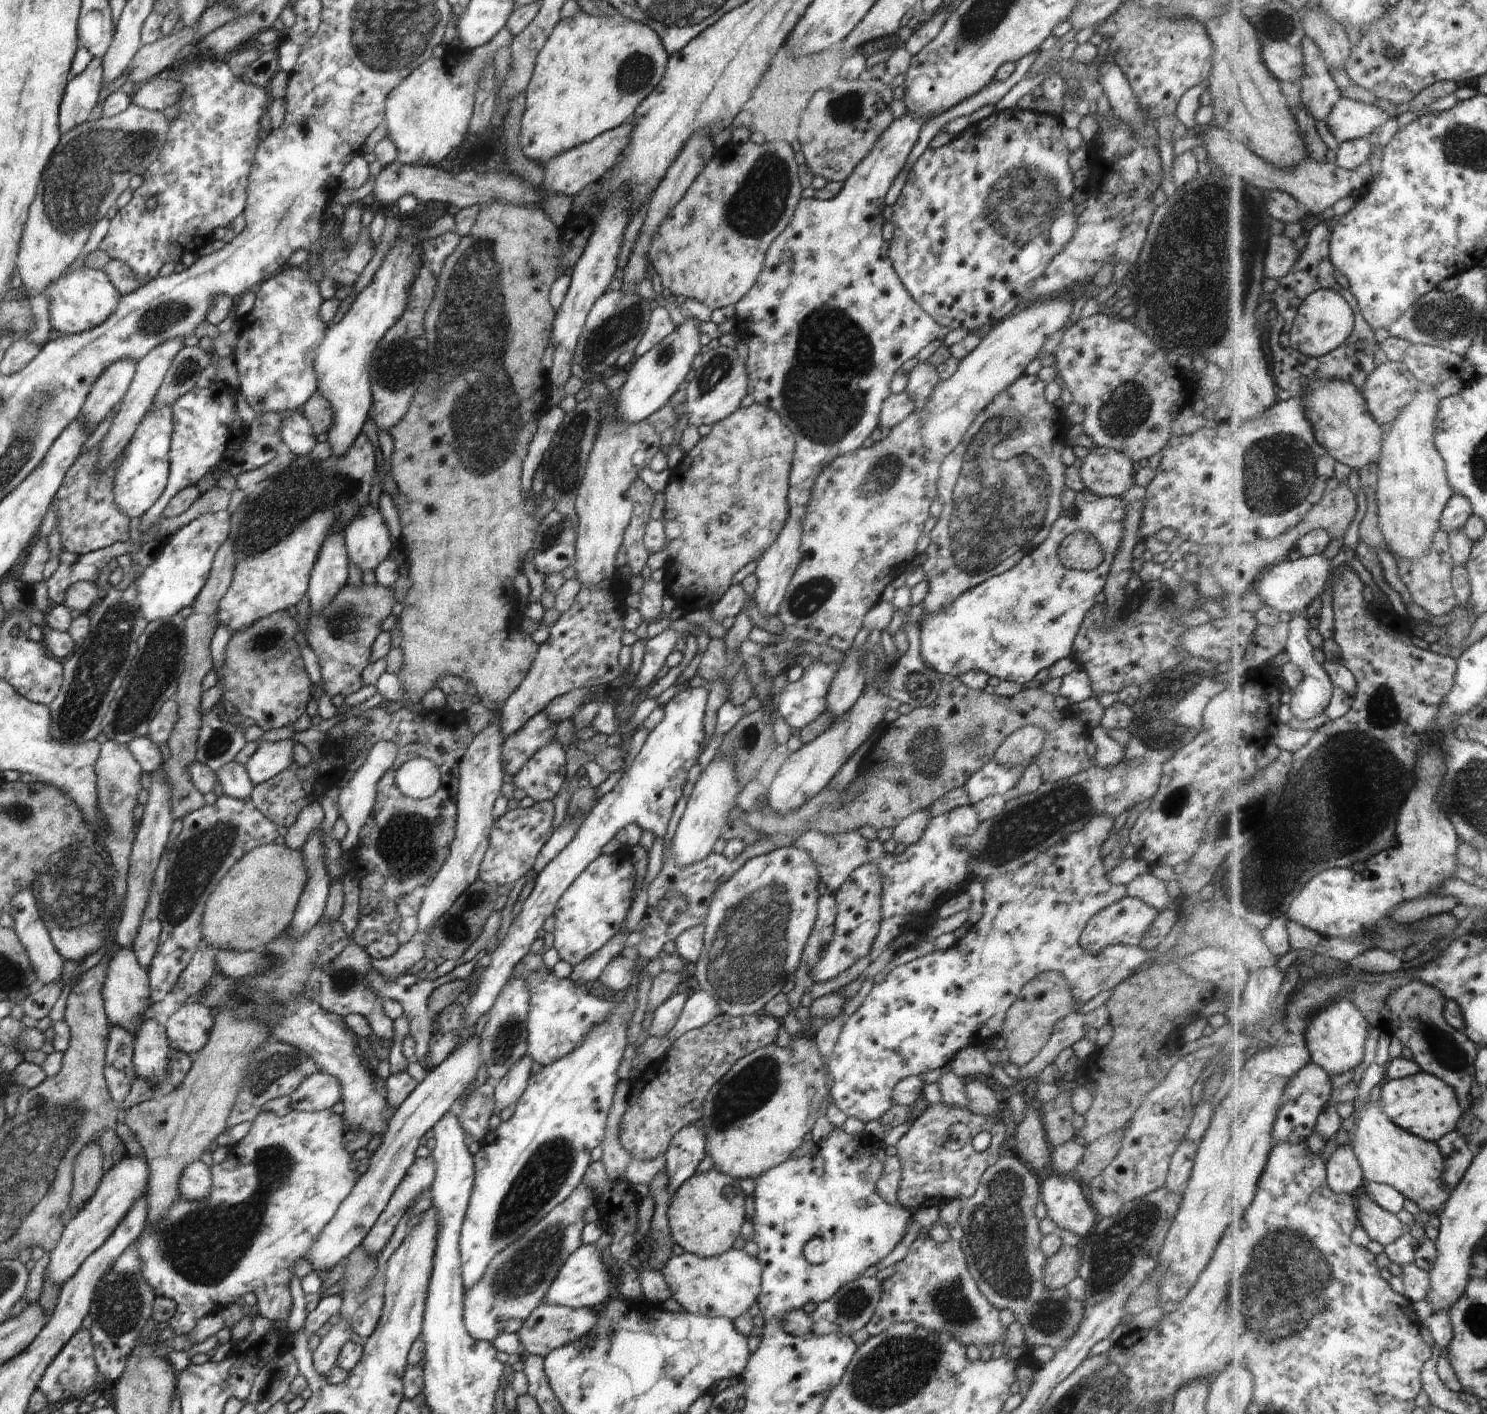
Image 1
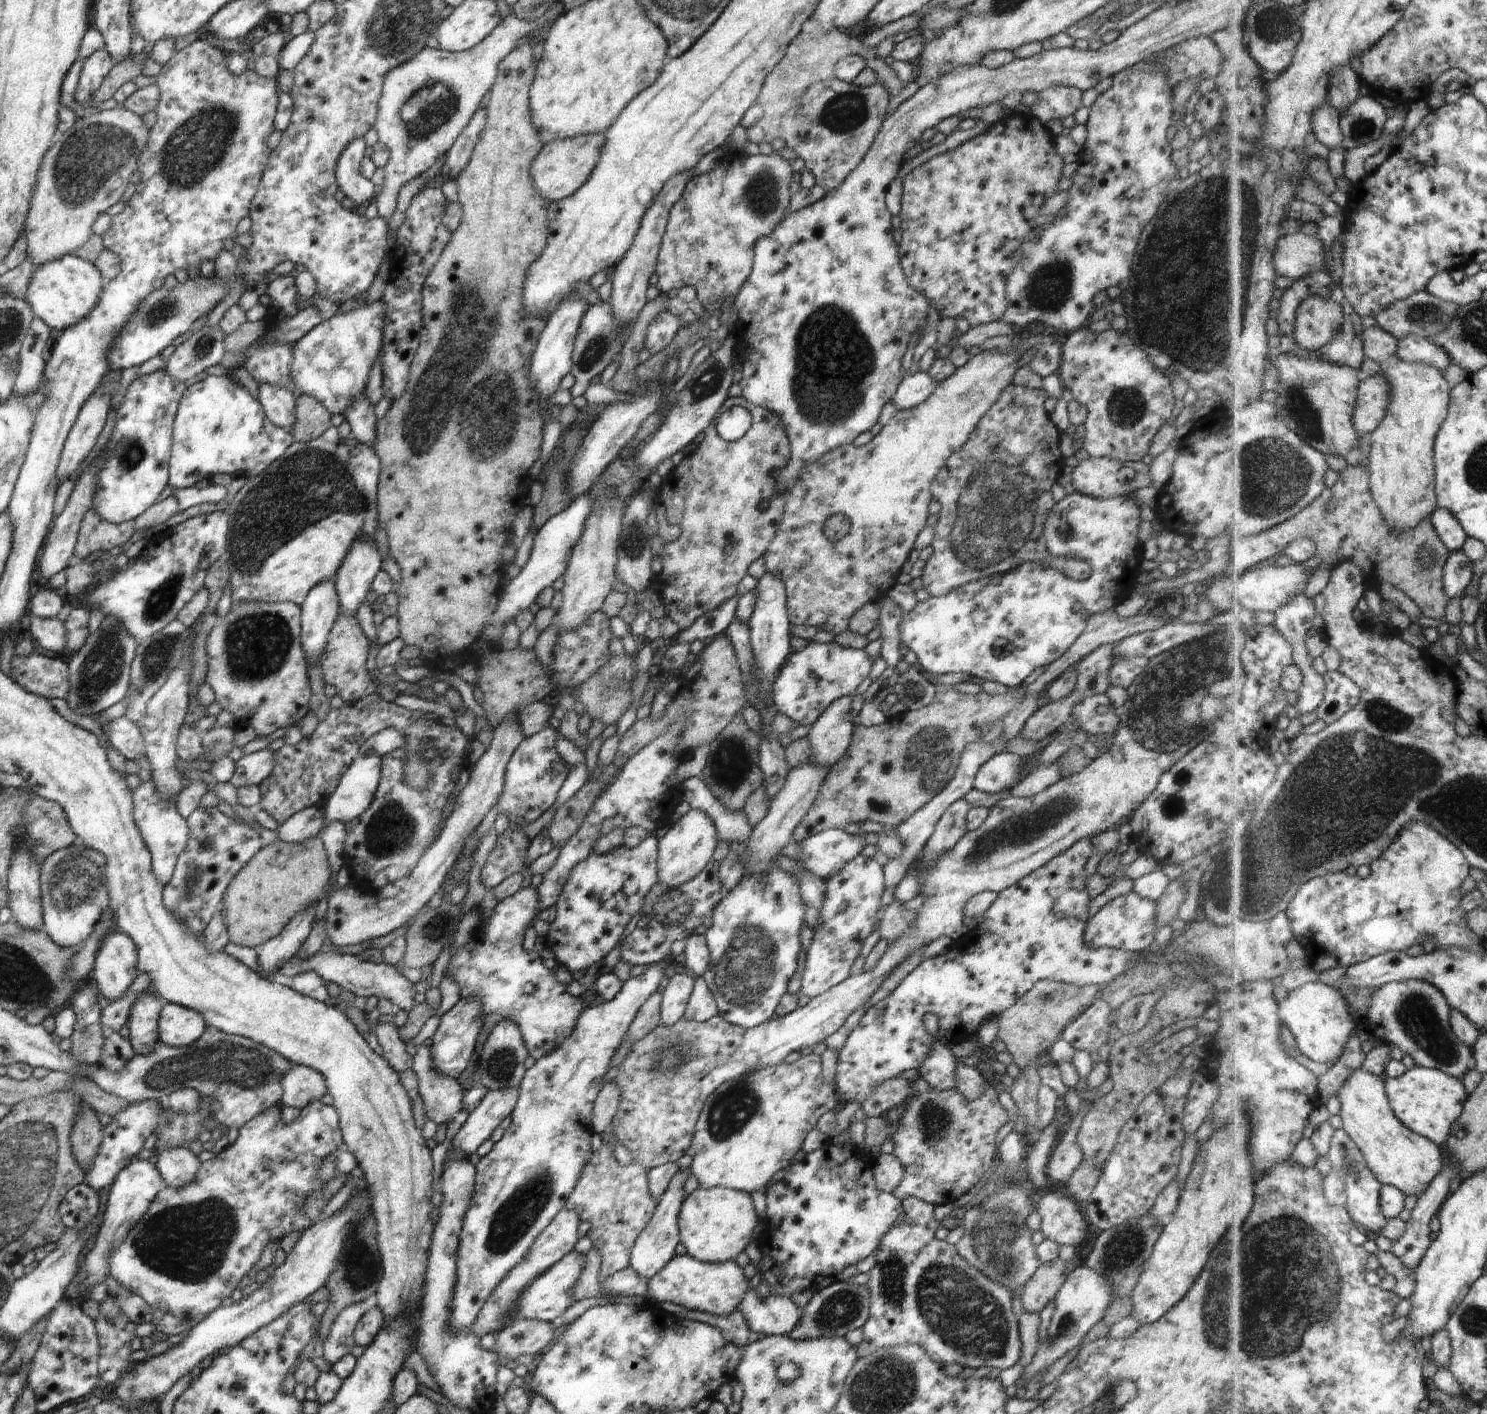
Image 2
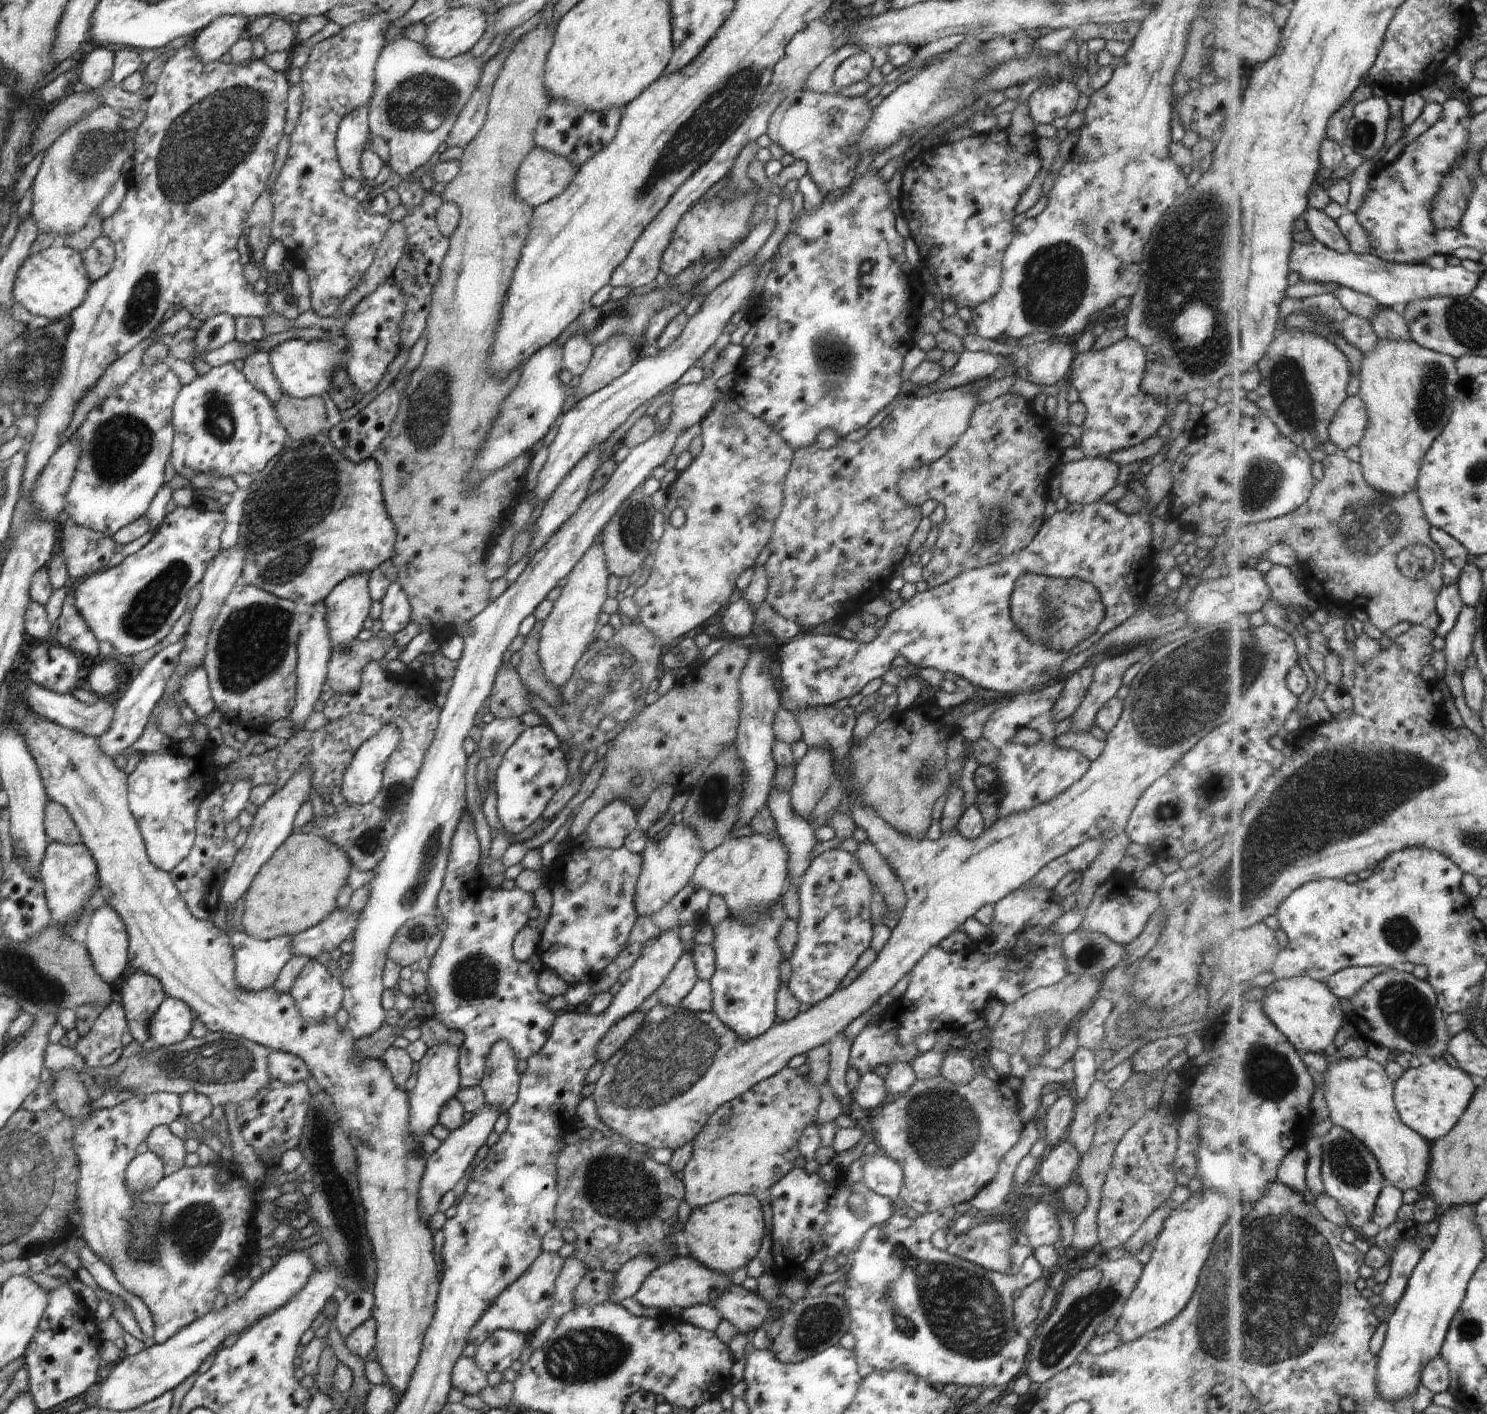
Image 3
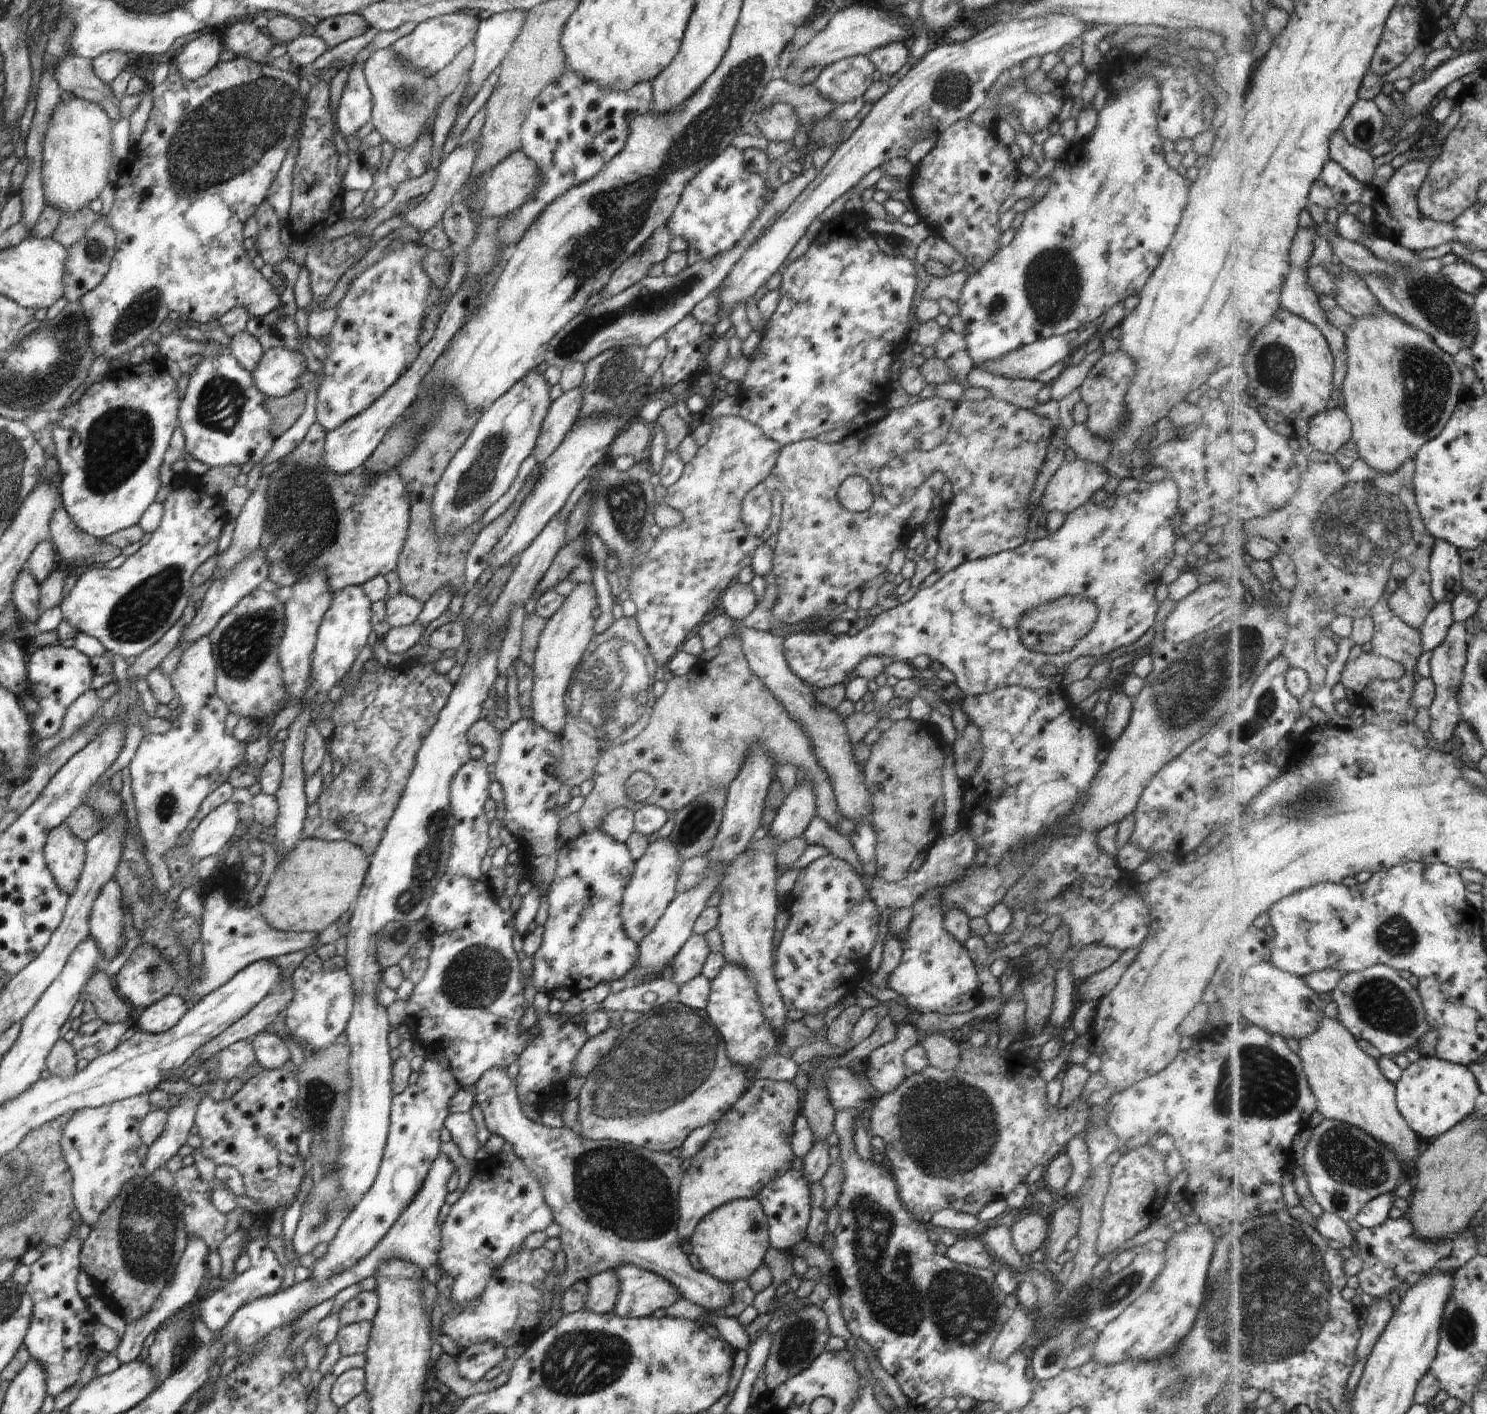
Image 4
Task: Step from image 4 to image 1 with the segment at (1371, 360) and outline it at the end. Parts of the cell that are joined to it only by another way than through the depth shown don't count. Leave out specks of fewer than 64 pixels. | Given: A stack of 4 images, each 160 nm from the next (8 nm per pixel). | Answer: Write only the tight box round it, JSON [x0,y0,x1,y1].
[1377,389,1456,559]

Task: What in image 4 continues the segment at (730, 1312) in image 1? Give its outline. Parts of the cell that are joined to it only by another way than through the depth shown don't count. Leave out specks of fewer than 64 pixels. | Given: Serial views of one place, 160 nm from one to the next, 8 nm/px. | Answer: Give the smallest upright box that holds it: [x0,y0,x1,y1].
[612,1264,681,1318]

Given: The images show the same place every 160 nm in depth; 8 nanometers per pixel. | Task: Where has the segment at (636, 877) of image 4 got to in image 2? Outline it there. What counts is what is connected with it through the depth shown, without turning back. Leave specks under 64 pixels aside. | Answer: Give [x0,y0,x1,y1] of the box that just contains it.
[656,808,717,888]

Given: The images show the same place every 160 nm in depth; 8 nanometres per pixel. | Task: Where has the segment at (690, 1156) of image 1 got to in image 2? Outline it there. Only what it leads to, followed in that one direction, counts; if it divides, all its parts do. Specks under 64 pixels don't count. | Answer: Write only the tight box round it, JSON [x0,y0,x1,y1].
[629,1170,688,1280]

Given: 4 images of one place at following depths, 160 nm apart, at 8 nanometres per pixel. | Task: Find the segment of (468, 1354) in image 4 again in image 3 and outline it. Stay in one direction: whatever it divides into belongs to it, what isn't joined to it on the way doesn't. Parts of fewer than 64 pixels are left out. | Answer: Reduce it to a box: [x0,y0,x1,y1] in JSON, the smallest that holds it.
[474,1330,532,1373]

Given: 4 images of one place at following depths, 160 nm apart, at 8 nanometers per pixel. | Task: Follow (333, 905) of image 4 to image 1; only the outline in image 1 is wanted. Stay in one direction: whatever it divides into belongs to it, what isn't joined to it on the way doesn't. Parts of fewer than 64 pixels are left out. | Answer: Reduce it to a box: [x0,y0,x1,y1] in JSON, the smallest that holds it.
[201,843,306,951]

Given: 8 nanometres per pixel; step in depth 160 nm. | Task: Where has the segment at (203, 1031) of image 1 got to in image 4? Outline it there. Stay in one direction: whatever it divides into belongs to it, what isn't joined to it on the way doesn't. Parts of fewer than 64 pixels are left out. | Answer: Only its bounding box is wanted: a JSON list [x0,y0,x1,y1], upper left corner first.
[138,991,190,1034]

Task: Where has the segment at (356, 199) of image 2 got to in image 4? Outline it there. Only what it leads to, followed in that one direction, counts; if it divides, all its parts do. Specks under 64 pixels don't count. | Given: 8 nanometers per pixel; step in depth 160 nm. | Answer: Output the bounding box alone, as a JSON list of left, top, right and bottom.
[336,46,374,138]

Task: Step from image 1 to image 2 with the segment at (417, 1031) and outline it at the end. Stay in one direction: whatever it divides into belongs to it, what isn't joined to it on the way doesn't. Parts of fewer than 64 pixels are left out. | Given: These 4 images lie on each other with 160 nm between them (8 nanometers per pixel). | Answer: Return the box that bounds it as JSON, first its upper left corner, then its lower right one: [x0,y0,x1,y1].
[280,951,463,1126]

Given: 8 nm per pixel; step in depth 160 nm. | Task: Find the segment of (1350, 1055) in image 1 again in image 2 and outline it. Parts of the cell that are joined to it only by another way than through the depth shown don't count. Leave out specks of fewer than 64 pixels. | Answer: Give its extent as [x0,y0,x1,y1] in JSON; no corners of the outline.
[1279,981,1361,1067]

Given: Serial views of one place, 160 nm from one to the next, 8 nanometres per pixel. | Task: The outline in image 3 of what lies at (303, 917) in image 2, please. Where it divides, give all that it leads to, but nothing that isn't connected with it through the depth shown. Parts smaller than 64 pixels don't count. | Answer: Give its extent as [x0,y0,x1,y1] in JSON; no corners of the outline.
[227,928,293,990]

